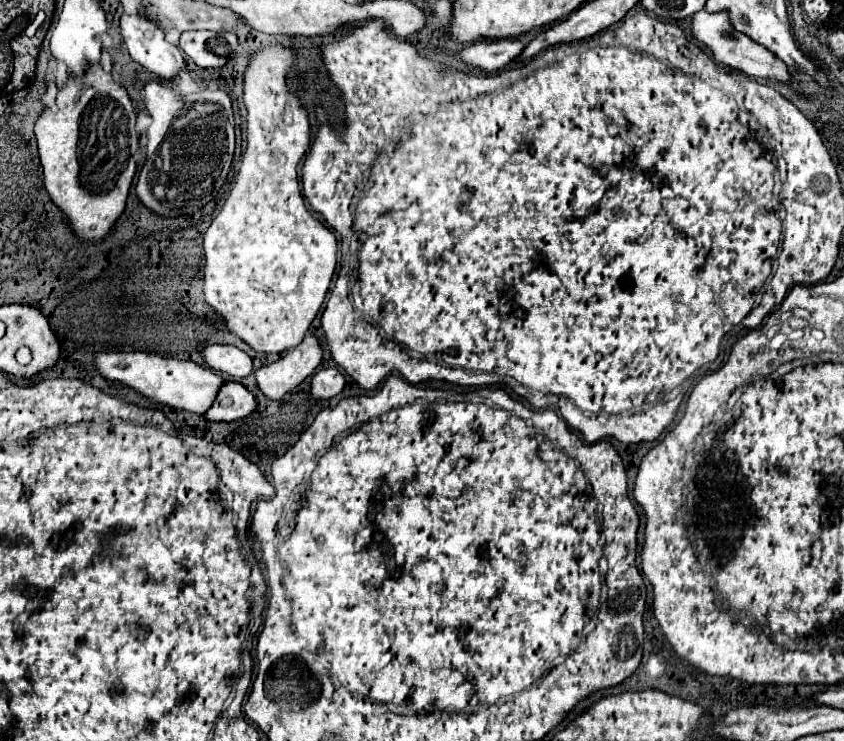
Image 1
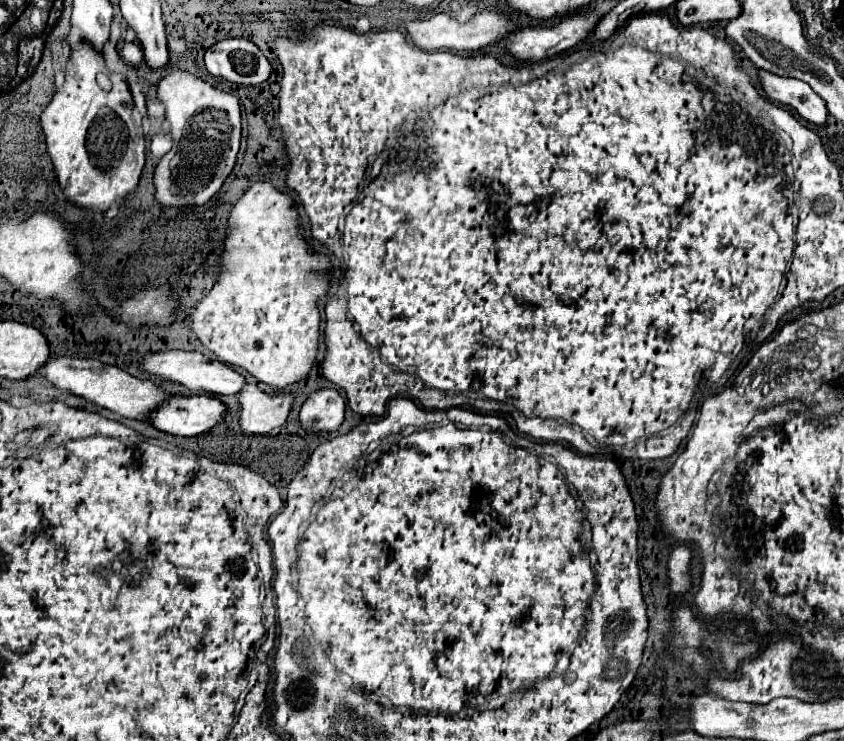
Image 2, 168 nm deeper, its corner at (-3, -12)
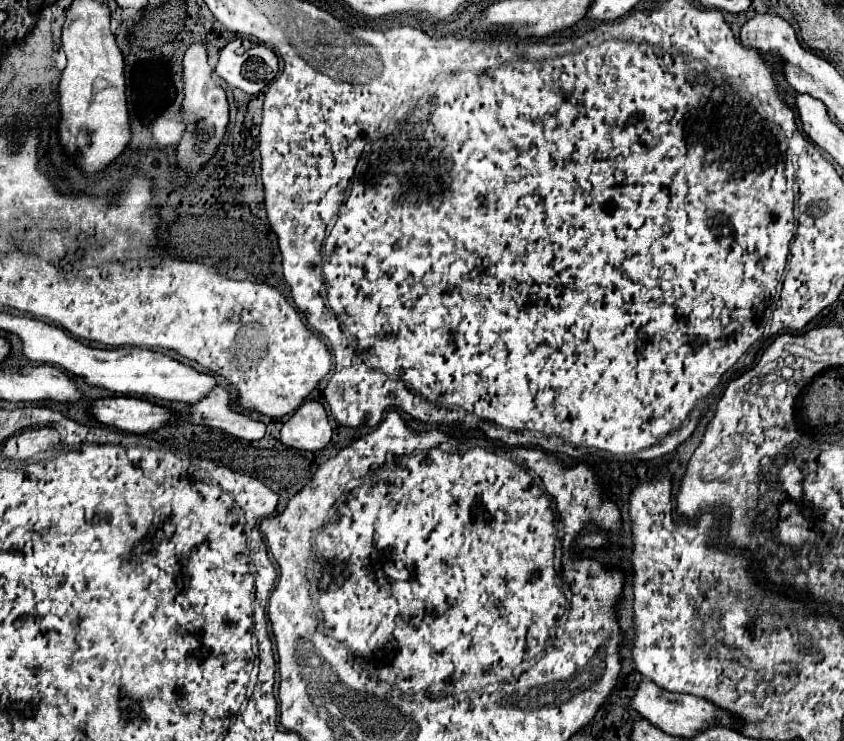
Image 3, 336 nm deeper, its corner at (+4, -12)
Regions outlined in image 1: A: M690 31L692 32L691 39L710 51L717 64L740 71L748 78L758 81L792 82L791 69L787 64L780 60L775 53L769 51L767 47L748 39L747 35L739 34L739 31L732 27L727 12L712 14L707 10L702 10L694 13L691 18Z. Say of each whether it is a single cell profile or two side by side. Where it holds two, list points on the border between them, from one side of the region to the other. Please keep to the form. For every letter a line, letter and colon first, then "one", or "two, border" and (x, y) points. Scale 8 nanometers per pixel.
A: one

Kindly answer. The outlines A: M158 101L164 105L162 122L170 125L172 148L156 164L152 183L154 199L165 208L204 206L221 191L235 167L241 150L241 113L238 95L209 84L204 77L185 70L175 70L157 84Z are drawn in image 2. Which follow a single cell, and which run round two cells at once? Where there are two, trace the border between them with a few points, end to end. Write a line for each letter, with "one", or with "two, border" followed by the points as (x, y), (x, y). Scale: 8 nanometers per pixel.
A: one

